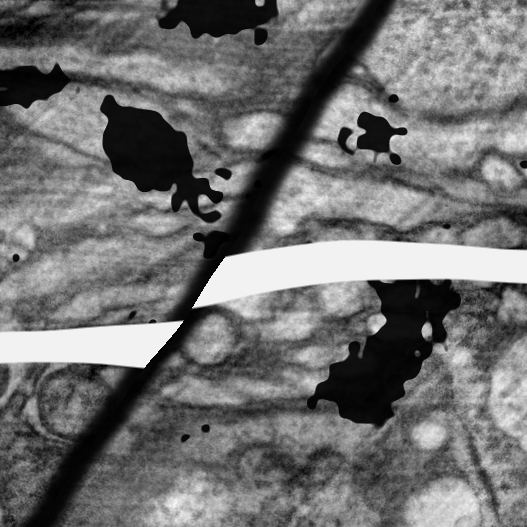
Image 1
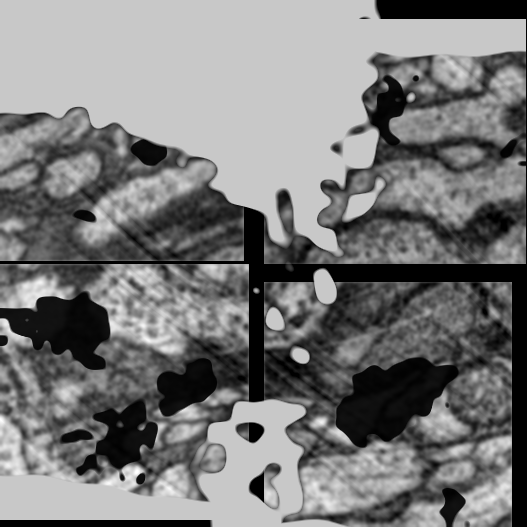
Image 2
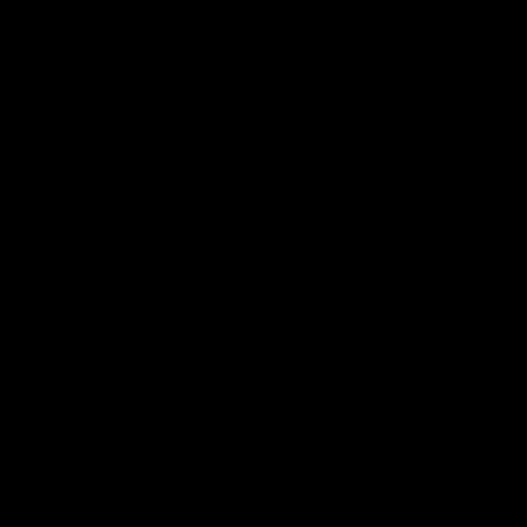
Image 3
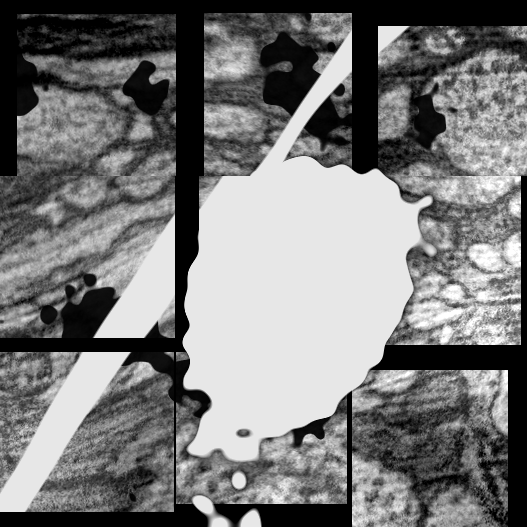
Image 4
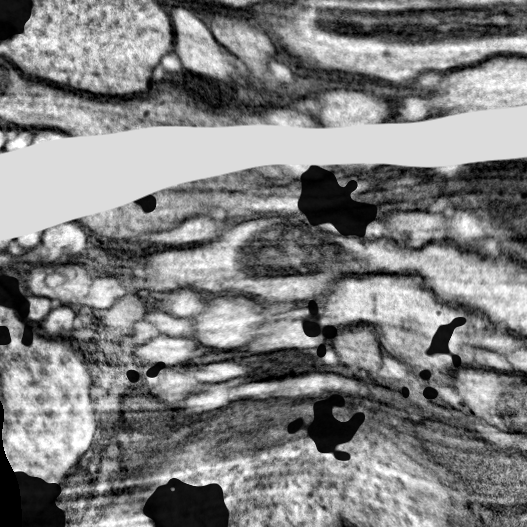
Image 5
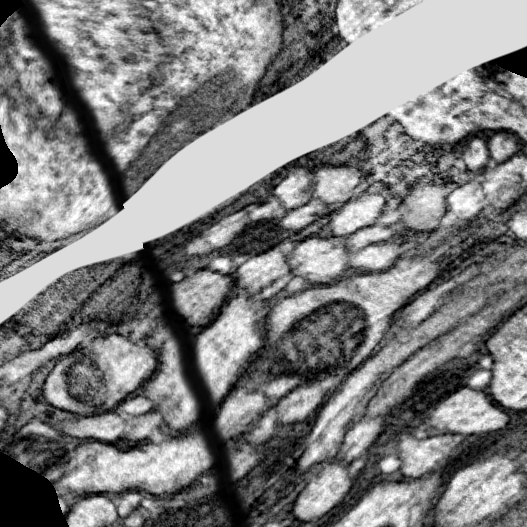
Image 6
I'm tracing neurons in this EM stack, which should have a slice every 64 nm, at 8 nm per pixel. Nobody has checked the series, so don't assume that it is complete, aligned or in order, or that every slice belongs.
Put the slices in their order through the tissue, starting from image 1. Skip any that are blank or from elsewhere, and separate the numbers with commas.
1, 2, 4, 5, 6

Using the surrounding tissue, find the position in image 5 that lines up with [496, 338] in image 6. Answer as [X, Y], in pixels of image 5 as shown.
[138, 87]

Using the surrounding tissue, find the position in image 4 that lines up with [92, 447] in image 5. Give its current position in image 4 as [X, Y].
[490, 429]

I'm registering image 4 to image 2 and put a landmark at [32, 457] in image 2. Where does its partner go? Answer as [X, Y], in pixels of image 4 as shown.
[495, 387]

